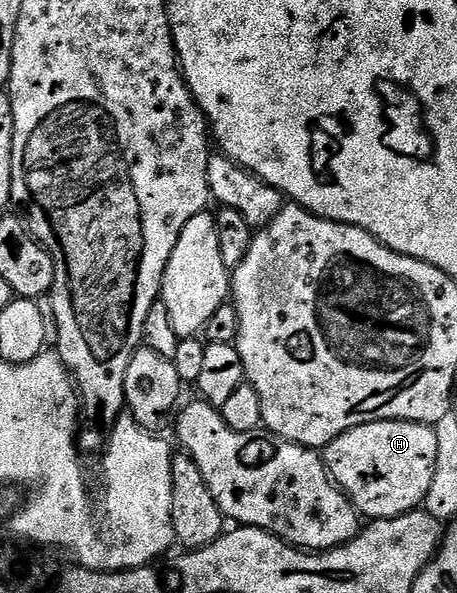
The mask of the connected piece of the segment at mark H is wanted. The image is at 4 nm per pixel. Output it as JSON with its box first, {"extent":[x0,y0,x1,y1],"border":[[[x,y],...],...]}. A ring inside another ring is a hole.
{"extent":[321,420,437,521],"border":[[[412,420],[369,422],[338,436],[322,449],[321,455],[332,481],[351,499],[360,517],[368,521],[392,520],[394,516],[416,511],[426,501],[437,470],[437,434],[432,425]]]}

